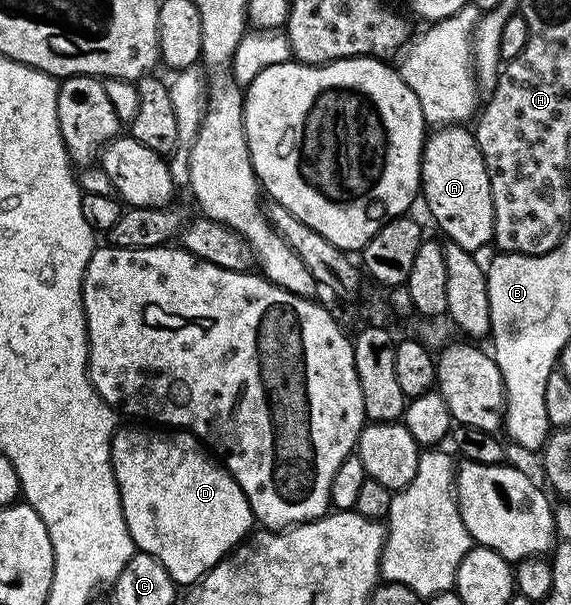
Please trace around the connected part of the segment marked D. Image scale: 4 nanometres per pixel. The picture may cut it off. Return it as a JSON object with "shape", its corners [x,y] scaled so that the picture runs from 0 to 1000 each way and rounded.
{"shape":[[[320,707],[296,716],[303,717],[203,709],[194,727],[194,772],[208,808],[215,858],[238,904],[273,922],[308,965],[327,972],[364,949],[389,922],[417,904],[412,901],[419,894],[420,901],[441,881],[443,851],[436,826],[419,802],[368,749],[363,752],[356,745],[354,729]]]}

